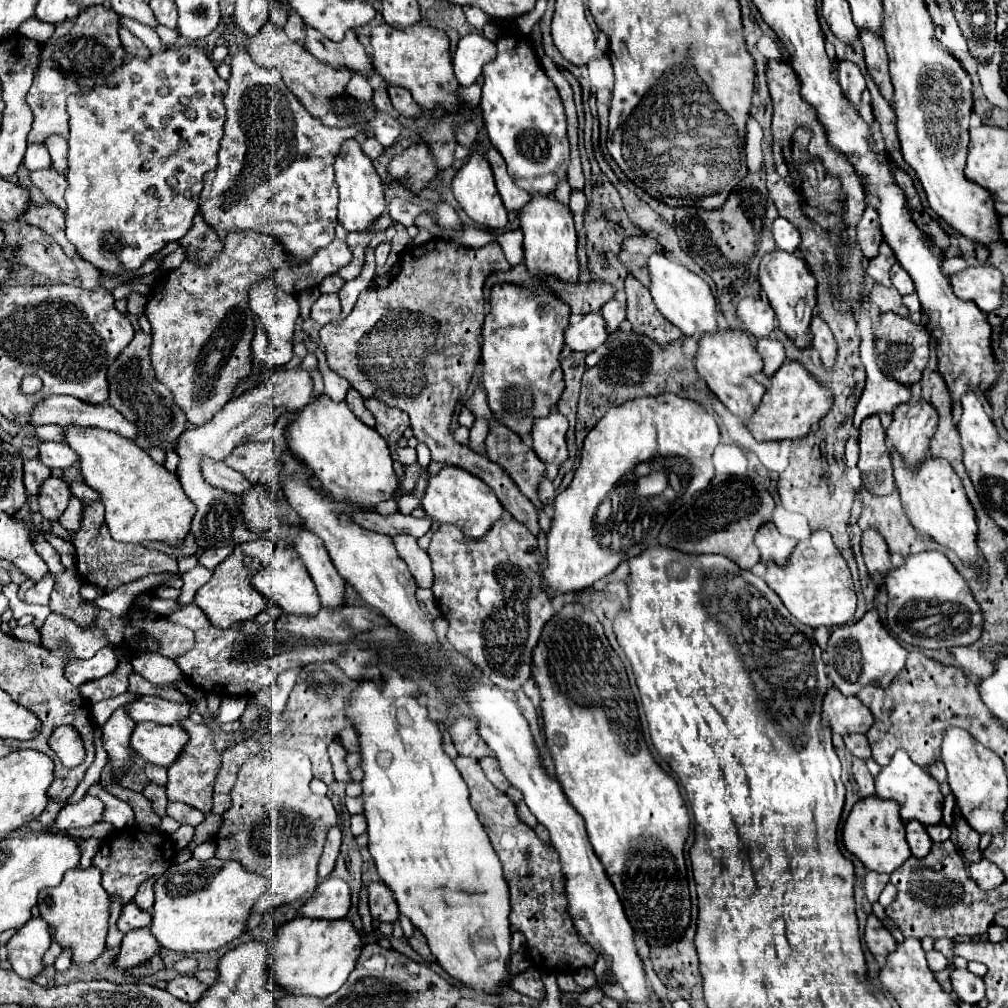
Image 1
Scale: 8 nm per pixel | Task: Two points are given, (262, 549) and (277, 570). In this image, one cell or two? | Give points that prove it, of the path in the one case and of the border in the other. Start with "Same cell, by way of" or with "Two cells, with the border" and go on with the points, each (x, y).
Two cells, with the border (267, 599), (262, 593), (254, 589), (252, 577), (257, 573), (257, 570), (265, 569), (270, 564), (273, 557), (273, 544)

